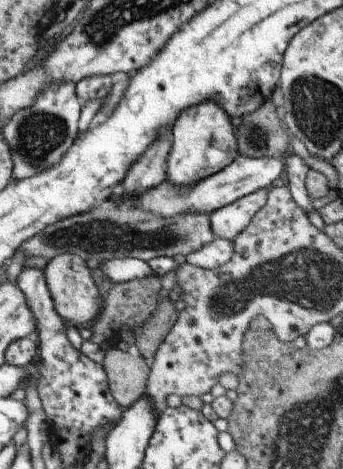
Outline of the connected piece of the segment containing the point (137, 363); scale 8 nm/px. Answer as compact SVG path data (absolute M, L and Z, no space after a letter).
M108 346L102 364L108 374L113 396L122 409L126 411L136 405L146 393L151 368L142 354Z

